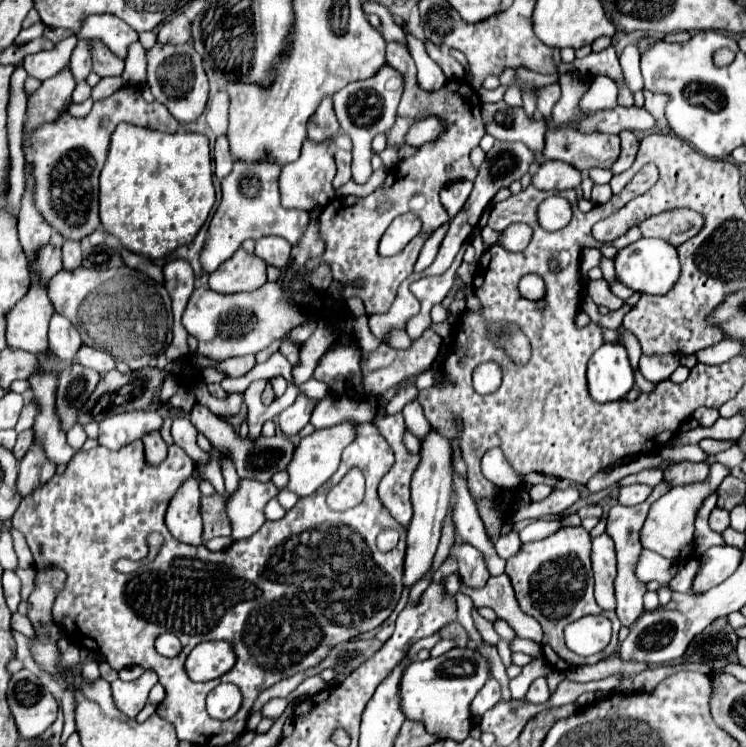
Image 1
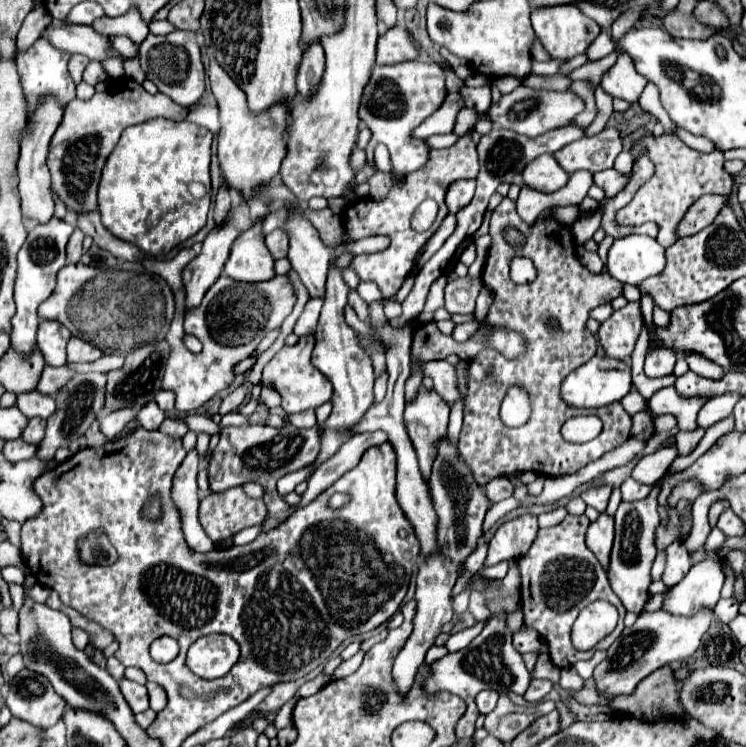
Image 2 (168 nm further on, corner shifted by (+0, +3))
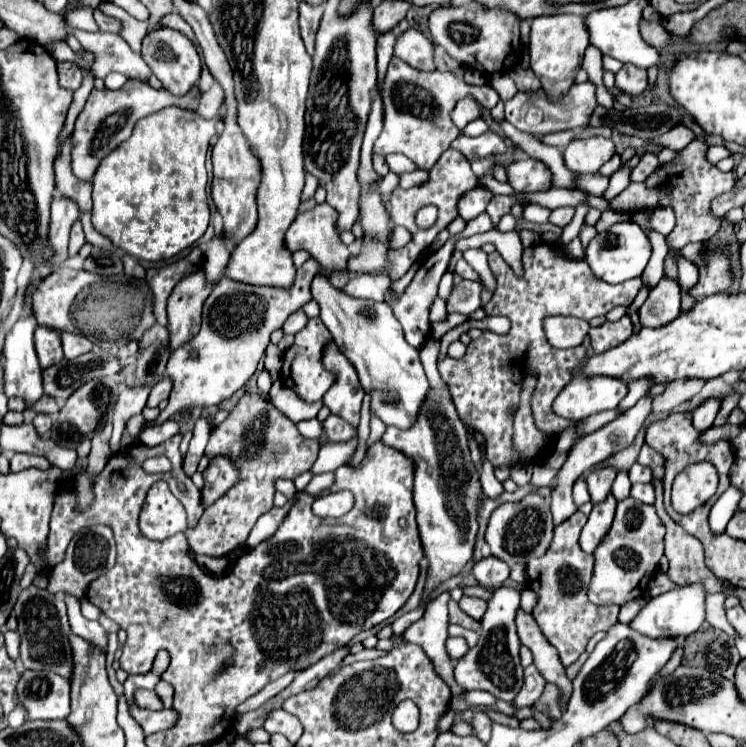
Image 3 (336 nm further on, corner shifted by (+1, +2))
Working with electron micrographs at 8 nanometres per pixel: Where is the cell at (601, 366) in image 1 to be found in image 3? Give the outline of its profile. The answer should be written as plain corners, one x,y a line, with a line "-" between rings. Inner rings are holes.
574,377
556,397
554,413
564,419
584,419
588,415
618,407
626,393
628,385
624,385
624,381
612,381
612,377
592,377
592,381
584,381
584,377

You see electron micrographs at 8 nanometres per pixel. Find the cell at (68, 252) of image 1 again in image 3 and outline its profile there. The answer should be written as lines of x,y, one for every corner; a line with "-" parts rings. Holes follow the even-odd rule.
76,221
74,225
72,225
72,233
70,233
70,245
68,245
68,257
74,257
78,251
80,251
80,247
86,243
86,239
84,239
84,231
82,231
82,223
80,221

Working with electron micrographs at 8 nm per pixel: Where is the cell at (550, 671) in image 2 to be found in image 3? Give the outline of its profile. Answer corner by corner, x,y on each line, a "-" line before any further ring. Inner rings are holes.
548,683
546,689
544,689
544,693
542,693
542,697
540,697
540,701
534,707
538,711
548,709
552,713
552,717
556,717
556,719
562,717
562,709
560,709
560,689
556,685

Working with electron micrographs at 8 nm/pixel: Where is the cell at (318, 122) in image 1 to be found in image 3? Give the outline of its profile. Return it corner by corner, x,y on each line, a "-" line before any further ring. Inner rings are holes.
300,1
300,33
302,33
304,45
306,45
306,51
310,57
314,53
314,37
316,37
323,13
322,7
310,7

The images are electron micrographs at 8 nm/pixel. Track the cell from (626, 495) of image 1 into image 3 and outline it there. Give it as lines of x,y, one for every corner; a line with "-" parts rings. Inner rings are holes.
646,483
646,485
632,485
630,497
634,497
636,501
642,501
642,503
652,505
652,503
654,503
654,487
652,487
652,483

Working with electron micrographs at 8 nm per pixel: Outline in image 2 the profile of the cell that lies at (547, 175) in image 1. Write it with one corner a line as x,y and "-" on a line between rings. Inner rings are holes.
543,154
529,162
523,172
523,184
529,188
535,188
539,192
555,192
563,188
569,180
569,174
557,164
557,160
551,154

